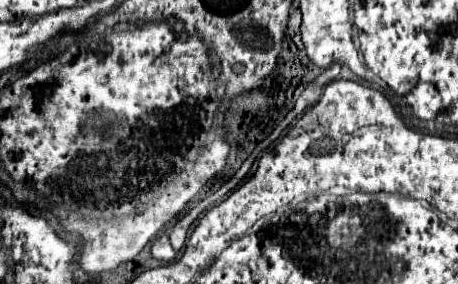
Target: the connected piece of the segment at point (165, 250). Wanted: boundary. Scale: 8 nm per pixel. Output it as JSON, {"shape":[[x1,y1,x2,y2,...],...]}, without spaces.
{"shape":[[160,235,154,243,152,243,152,255,160,261,172,261,176,257,176,251,170,245,168,235]]}

